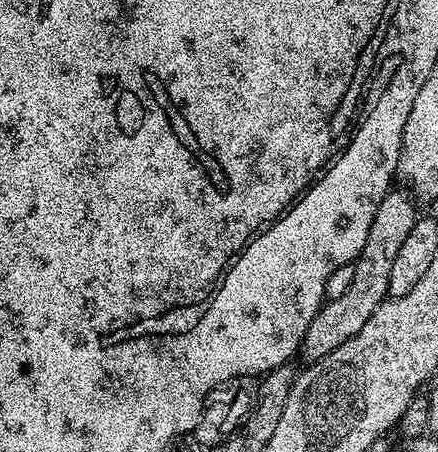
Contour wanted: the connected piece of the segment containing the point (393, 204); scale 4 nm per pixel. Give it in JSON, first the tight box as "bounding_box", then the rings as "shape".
{"bounding_box":[299,190,419,362],"shape":[[[391,190],[383,202],[379,202],[371,230],[367,230],[367,242],[363,242],[363,250],[353,264],[355,279],[350,288],[340,298],[326,300],[315,318],[311,318],[311,326],[307,326],[307,334],[299,349],[300,359],[305,359],[305,362],[327,358],[331,350],[339,350],[343,342],[355,338],[355,334],[367,326],[367,318],[371,318],[371,314],[375,314],[375,310],[379,310],[381,303],[389,296],[391,265],[395,263],[395,254],[403,247],[411,226],[415,226],[419,218],[414,197],[408,191],[400,191]]]}

